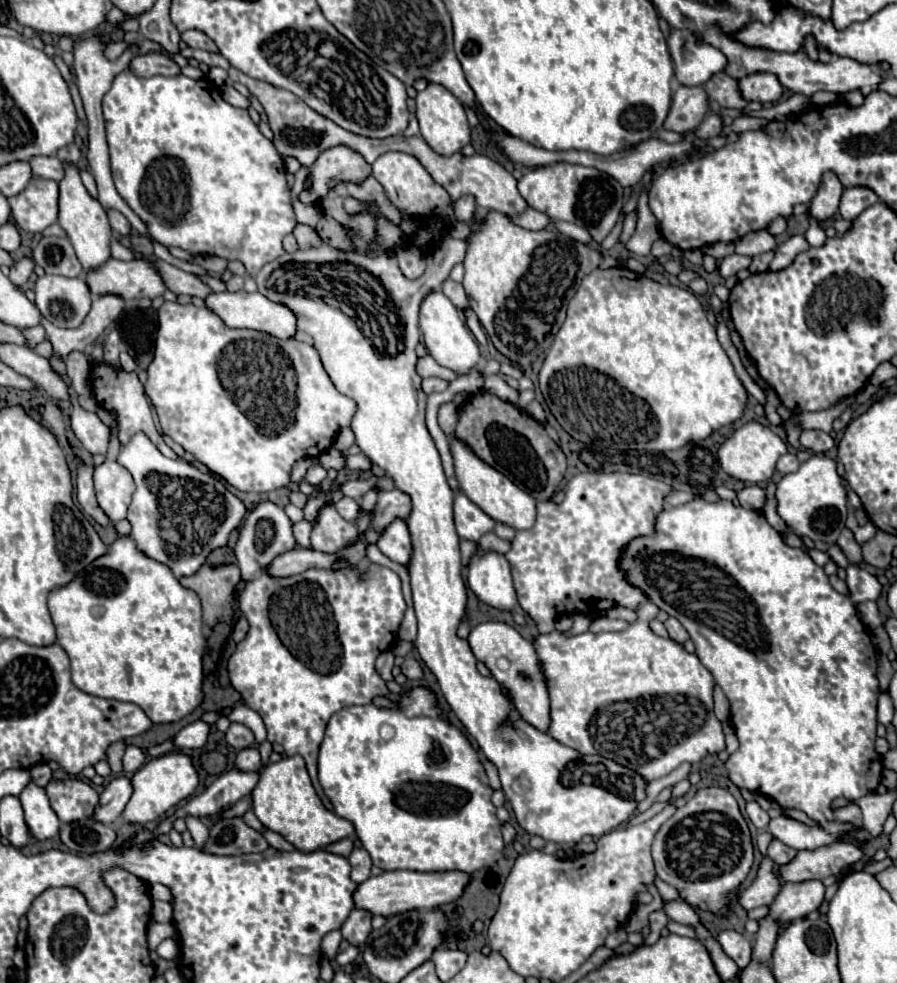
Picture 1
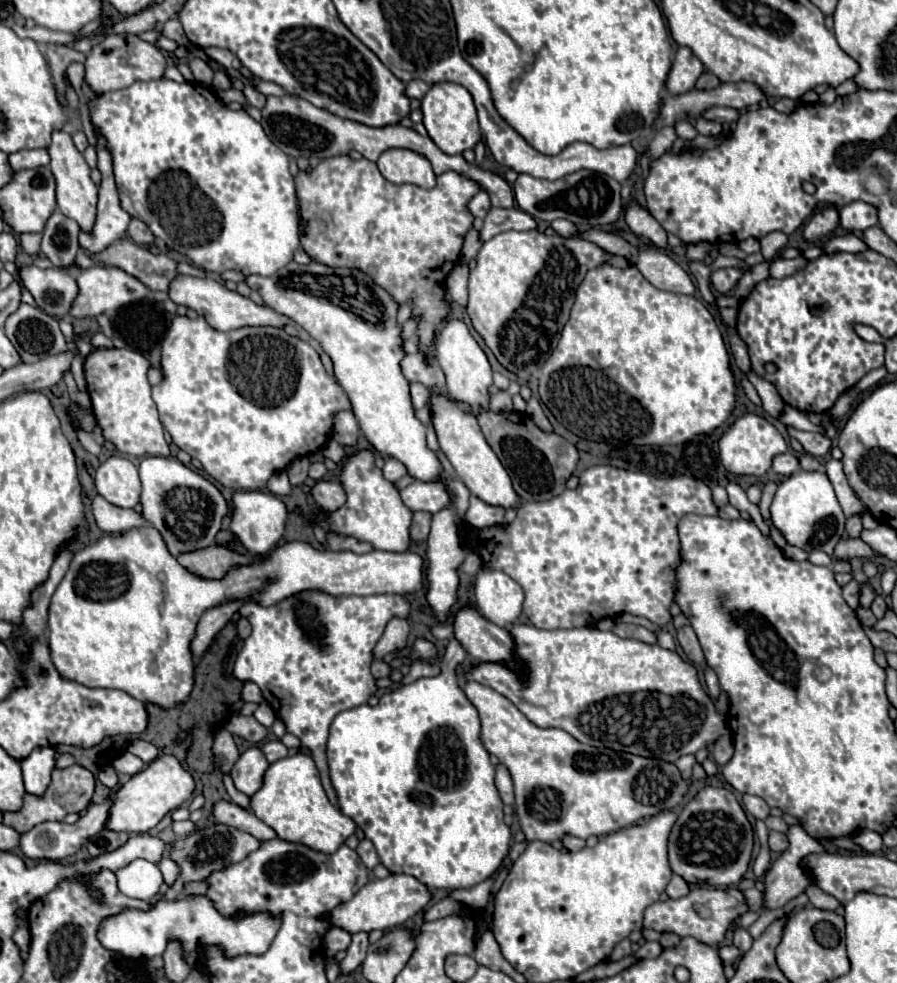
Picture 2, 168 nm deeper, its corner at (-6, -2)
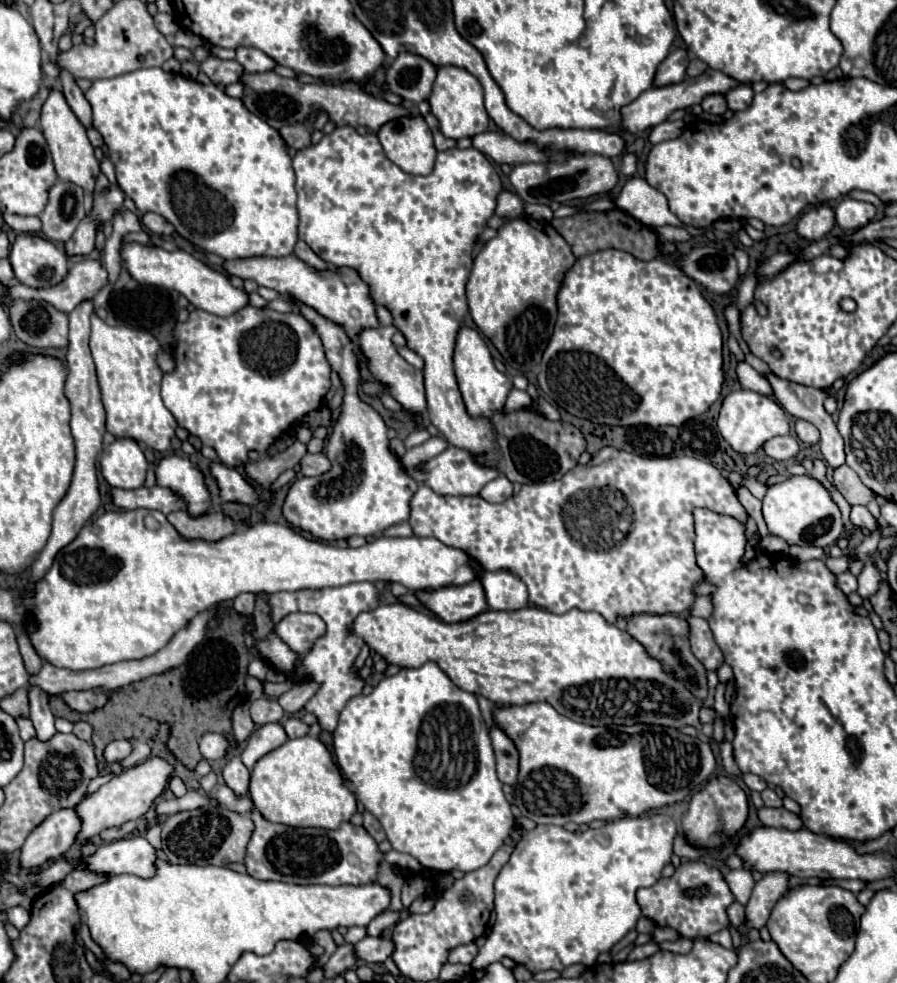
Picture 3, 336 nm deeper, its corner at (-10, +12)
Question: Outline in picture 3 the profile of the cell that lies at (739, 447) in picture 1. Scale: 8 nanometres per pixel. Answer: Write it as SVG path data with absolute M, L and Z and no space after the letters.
M735 390L727 394L721 404L717 426L721 436L731 444L731 448L741 454L757 452L769 438L789 434L789 422L785 410L771 396L763 396L753 390Z

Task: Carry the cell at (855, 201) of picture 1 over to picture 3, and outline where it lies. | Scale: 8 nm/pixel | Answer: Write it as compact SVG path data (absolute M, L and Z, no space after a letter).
M843 198L835 208L835 222L841 230L855 230L869 224L877 214L877 208L867 202Z

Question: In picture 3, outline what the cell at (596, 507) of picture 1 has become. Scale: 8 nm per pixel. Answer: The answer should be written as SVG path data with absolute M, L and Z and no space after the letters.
M605 446L601 448L589 464L585 466L575 466L571 472L567 472L563 478L553 480L553 482L543 482L543 484L525 484L519 494L513 494L511 498L507 498L501 504L491 504L487 500L483 500L479 494L475 496L441 496L437 492L433 492L429 486L419 486L419 490L413 494L411 498L411 518L409 524L413 528L413 534L423 538L423 536L433 536L437 540L441 540L447 546L453 548L461 548L465 550L483 570L489 572L497 572L497 570L507 570L515 576L519 576L527 590L529 590L529 602L545 608L553 614L563 614L571 608L579 608L579 610L593 610L599 612L609 624L615 624L619 618L629 618L635 614L683 614L685 610L689 610L695 602L695 588L703 582L703 570L697 566L695 560L695 548L693 548L693 538L695 538L695 530L693 530L693 510L695 508L707 508L711 512L717 514L725 514L731 516L739 522L747 522L749 514L747 510L741 506L741 502L737 500L735 488L729 484L727 478L721 476L721 472L703 460L691 458L691 456L675 456L675 458L643 458L625 450L617 450L613 446Z

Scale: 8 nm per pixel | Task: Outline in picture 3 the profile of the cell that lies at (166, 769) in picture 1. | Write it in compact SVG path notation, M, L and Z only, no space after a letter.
M149 758L139 766L123 770L119 776L115 776L113 780L103 784L97 792L85 796L79 802L79 806L75 808L75 812L81 820L81 830L75 838L75 842L85 844L105 828L121 826L129 820L137 820L143 814L147 814L147 810L153 808L155 798L167 788L167 782L169 782L171 774L173 774L173 766L167 764L163 758Z

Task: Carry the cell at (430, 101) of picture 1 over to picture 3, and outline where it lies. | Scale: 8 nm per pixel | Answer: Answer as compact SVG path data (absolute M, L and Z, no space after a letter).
M441 66L437 70L437 78L433 84L429 104L431 104L431 112L439 120L439 130L447 138L453 138L453 140L459 140L465 136L471 138L479 132L485 132L489 126L489 116L483 106L483 88L481 88L479 80L463 68Z

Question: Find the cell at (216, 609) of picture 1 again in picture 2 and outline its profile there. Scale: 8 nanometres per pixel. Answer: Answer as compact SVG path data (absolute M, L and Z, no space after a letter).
M209 546L207 550L199 550L199 554L181 554L177 560L191 574L205 580L221 580L235 566L251 566L255 562L251 556L235 554L223 546Z

